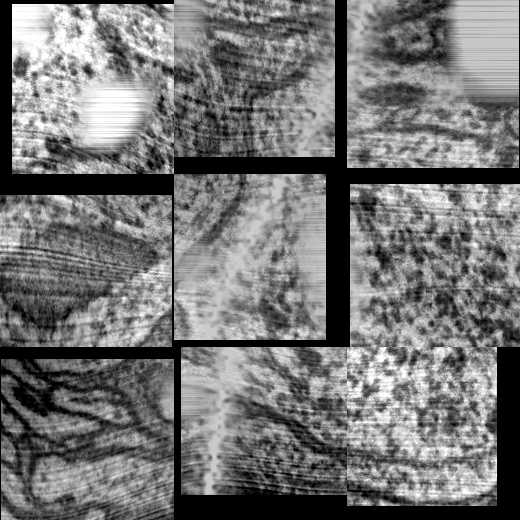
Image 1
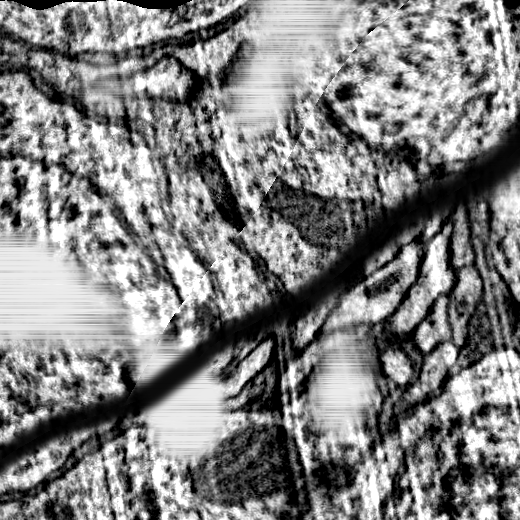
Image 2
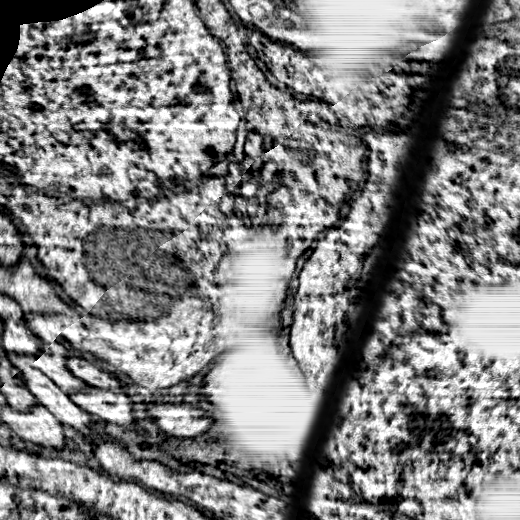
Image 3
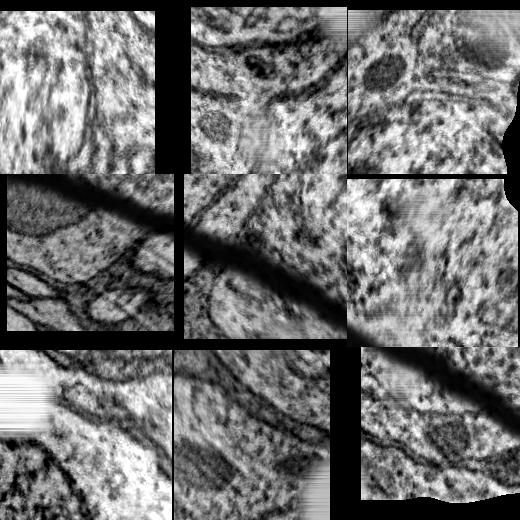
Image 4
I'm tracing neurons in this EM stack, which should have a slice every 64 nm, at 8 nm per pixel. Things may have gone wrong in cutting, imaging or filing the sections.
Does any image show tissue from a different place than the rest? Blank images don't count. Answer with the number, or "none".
none

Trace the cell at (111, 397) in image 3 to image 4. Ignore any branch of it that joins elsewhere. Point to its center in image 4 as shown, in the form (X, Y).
(50, 311)

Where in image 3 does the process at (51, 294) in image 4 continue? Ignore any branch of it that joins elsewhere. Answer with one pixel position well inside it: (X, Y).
(88, 371)

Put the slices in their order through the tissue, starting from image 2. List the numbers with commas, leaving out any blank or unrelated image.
2, 1, 4, 3

